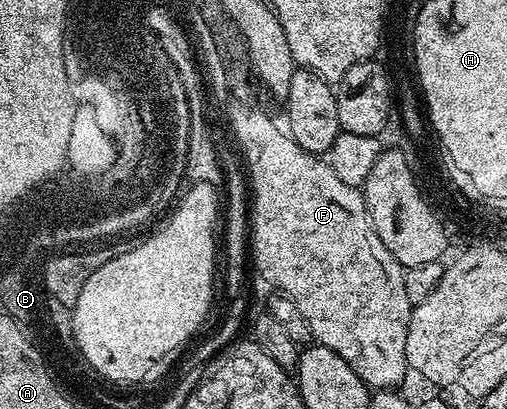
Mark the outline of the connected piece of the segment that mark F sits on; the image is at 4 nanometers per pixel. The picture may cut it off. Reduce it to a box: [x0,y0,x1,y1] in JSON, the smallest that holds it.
[232,104,414,390]

